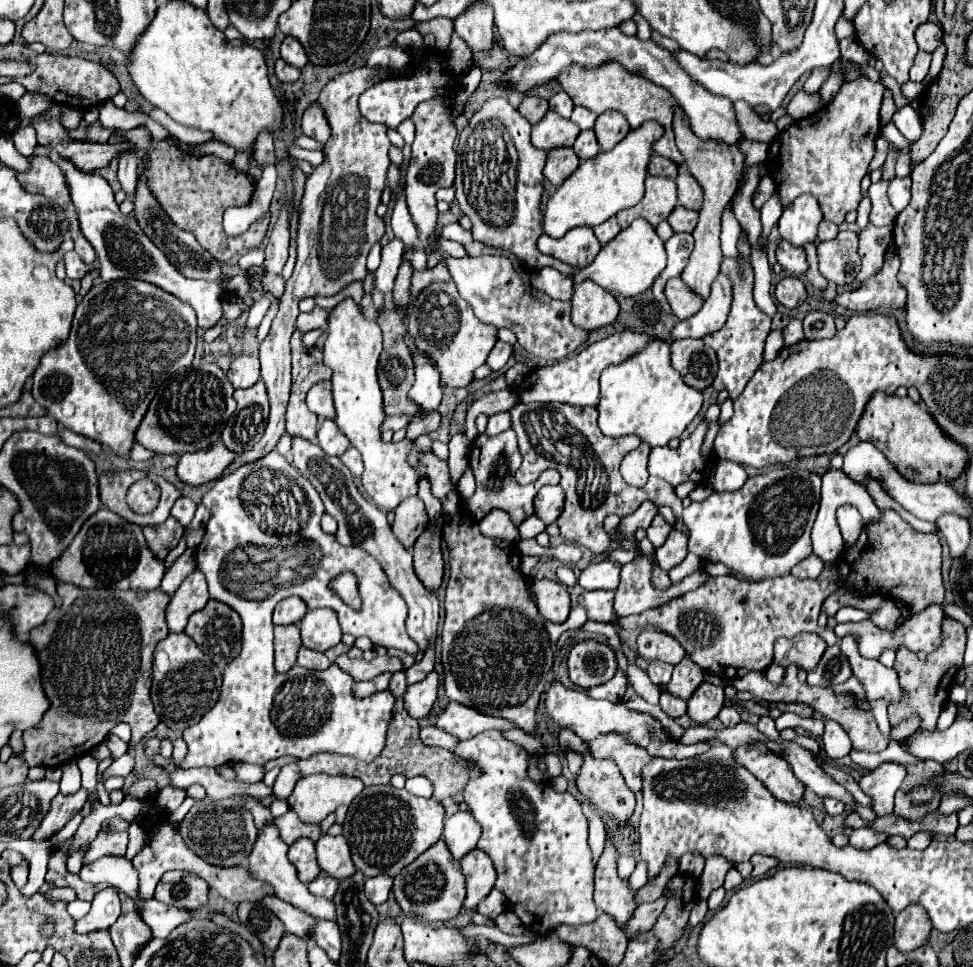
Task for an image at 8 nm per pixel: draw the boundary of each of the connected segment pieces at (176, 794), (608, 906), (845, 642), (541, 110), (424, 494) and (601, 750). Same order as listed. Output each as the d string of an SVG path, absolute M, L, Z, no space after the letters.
M168 785L168 787L160 789L156 803L166 811L176 811L184 799L186 799L186 789L176 789L176 787Z
M610 837L606 839L606 849L596 865L594 903L600 911L610 913L618 925L624 925L636 909L634 891L630 891L628 883L622 881L616 873L616 851Z
M844 637L840 641L842 653L848 657L852 675L862 683L864 687L864 703L872 703L878 699L884 699L886 703L900 703L906 693L900 687L898 675L894 669L888 669L880 661L866 659L858 653L856 641L852 637Z
M524 97L524 101L518 105L518 111L524 119L528 119L532 125L536 125L548 111L548 101L542 97Z
M420 477L418 497L424 501L424 505L442 505L442 501L432 495L432 485L430 485L430 481L426 477Z
M616 731L602 733L596 739L586 741L586 745L594 759L612 759L618 765L626 785L634 793L640 791L640 787L642 787L640 771L652 759L646 749L628 741L622 733L616 733Z

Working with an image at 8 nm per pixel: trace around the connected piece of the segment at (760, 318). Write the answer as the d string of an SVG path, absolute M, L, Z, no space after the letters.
M742 255L738 259L726 257L722 261L720 273L726 275L730 279L730 283L732 283L732 291L734 291L732 309L730 309L730 315L728 315L728 321L724 323L724 327L714 331L714 333L710 333L710 335L704 335L702 341L704 341L704 345L712 347L716 351L716 355L718 355L718 375L714 379L712 387L716 391L726 389L730 393L730 397L736 399L744 391L748 379L756 373L756 369L762 363L764 339L770 333L772 319L764 311L760 311L758 305L754 303L754 297L752 297L754 271L752 271L752 265Z

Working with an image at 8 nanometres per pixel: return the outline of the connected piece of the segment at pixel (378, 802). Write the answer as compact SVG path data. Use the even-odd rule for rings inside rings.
M392 785L364 787L364 791L348 807L346 821L344 821L344 837L350 845L354 867L362 871L364 877L376 877L382 873L396 877L406 865L412 863L412 859L416 859L428 847L432 847L442 839L442 829L444 829L444 807L438 801L416 797L406 789L394 789Z

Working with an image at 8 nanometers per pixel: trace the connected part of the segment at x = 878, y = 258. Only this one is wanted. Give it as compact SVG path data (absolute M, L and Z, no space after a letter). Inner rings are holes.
M872 223L860 231L860 259L862 269L858 273L858 281L866 281L876 275L884 263L884 251L892 245L892 227L874 227Z

